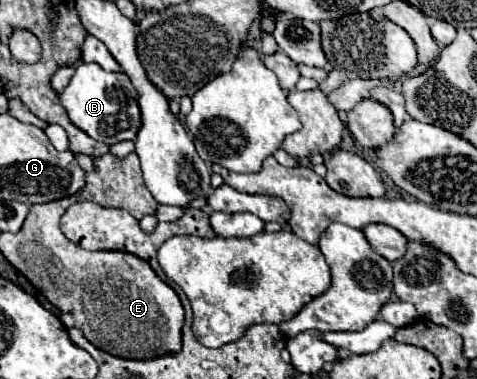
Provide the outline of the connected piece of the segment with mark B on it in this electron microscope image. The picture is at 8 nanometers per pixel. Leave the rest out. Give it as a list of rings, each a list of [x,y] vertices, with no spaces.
[[[79,63],[73,79],[61,93],[61,105],[71,123],[83,129],[89,137],[107,145],[115,145],[125,139],[133,141],[137,137],[137,131],[141,129],[141,109],[137,99],[137,89],[123,71],[109,73],[97,63]]]

